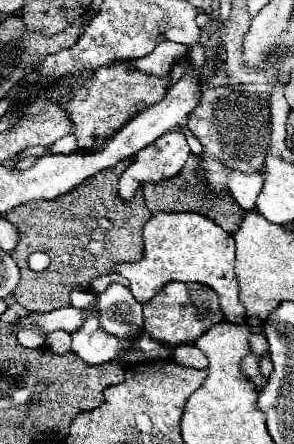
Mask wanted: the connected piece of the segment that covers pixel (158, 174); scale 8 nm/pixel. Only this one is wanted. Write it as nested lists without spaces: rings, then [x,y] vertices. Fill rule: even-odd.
[[[169,131],[135,155],[135,161],[119,179],[119,195],[131,199],[141,183],[163,181],[181,171],[191,149],[181,131]]]

